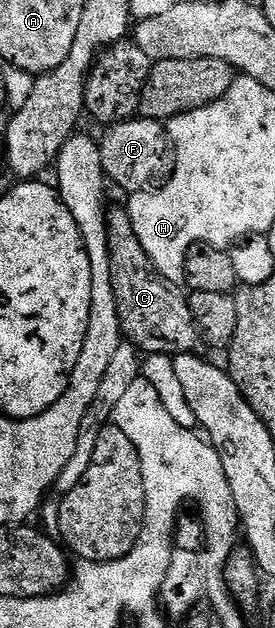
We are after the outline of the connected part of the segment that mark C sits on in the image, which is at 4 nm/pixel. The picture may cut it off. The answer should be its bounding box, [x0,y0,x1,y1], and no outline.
[108,209,201,356]

